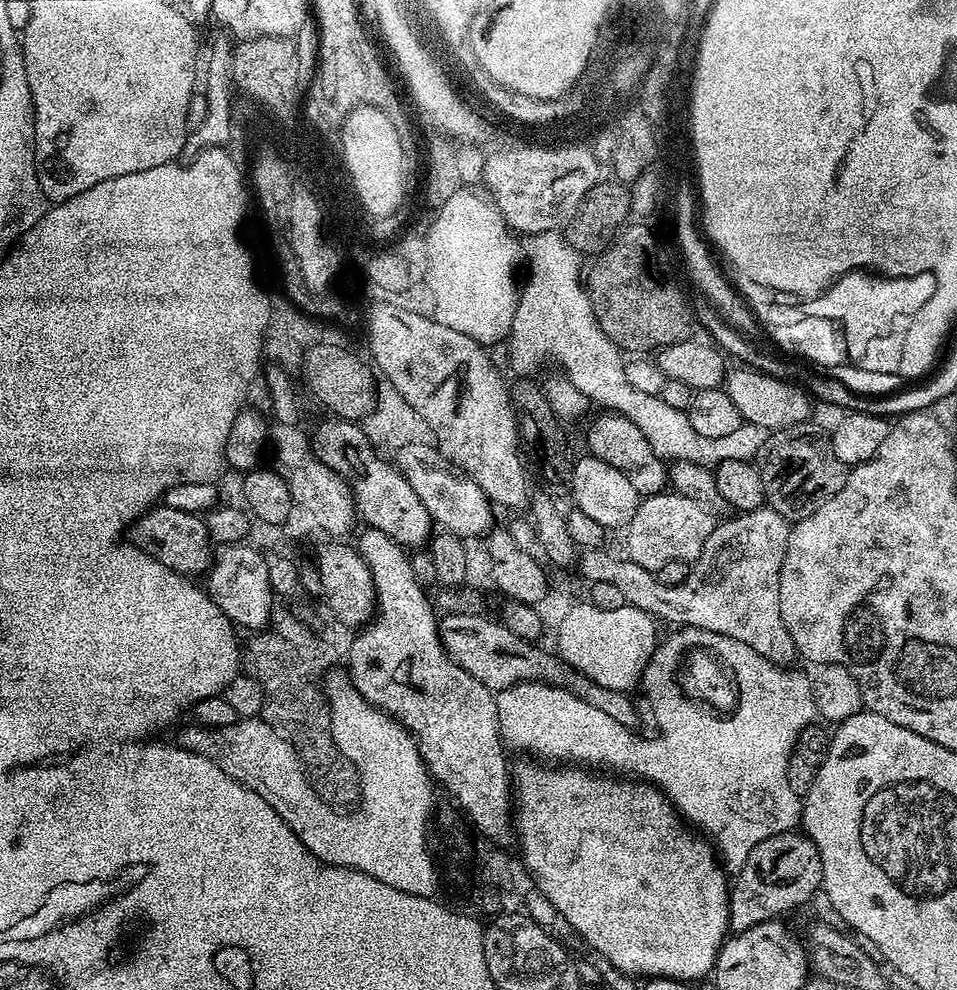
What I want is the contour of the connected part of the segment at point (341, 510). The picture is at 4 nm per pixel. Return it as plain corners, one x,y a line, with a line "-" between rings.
274,422
269,429
269,449
272,448
273,471
279,473
291,492
293,503
304,508
314,520
319,531
332,534
334,538
344,538
354,526
358,515
352,489
347,481
337,472
332,471
319,460
313,451
311,437
299,425
289,426
286,423

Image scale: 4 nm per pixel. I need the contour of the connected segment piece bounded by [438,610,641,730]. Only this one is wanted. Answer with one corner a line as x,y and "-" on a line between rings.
476,610
464,612
450,612
441,615
438,620
440,629
440,641
448,652
449,658
466,674
478,678
482,686
493,690
509,688
511,684
532,682
551,682
561,688
568,688
578,698
590,702
590,706
598,706
598,710
610,714
614,722
622,722
622,726
633,730
639,729
640,712
636,709
633,698
627,692
618,690
606,690
606,686
600,686
588,676
583,676
565,660
560,659
555,651
543,652
536,648
535,643
518,638
514,630
510,630
499,619
491,620
488,616
479,616

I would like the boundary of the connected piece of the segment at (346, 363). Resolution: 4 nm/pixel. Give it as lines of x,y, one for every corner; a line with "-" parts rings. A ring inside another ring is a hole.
320,343
303,350
300,362
302,378
313,396
330,410
328,412
331,415
349,421
361,419
366,412
372,411
375,407
378,381
373,367
353,352
354,350
350,348
344,349

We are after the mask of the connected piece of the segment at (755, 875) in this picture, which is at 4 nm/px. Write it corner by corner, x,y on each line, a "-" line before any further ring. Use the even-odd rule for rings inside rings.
800,830
774,834
746,858
746,862
735,875
728,894
728,926
733,933
750,930
762,922
780,917
782,908
789,905
799,909
815,892
821,891
824,882
822,858
818,846

